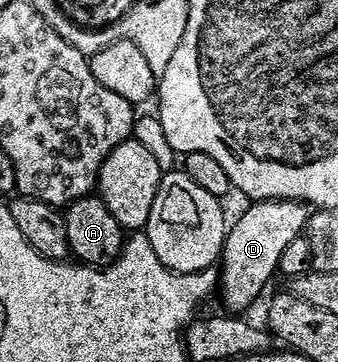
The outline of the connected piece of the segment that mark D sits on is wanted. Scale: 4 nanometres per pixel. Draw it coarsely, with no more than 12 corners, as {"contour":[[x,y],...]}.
{"contour":[[257,201],[224,241],[218,286],[248,312],[307,231],[305,203]]}

